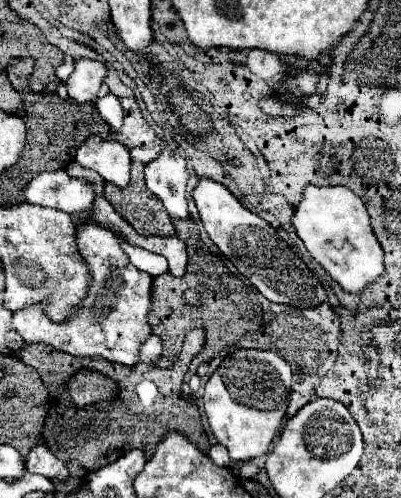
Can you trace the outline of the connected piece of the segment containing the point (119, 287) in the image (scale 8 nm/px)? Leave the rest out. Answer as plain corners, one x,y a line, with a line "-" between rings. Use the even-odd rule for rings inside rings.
79,223
77,245
85,263
93,271
93,287
89,287
89,295
77,315
65,323
49,323
41,307
27,307
13,315
13,327
27,343
45,343
73,357
103,357
127,367
137,365
139,347
151,335
147,313
151,307
149,295
153,277
139,271
129,261
119,239
109,229
93,223

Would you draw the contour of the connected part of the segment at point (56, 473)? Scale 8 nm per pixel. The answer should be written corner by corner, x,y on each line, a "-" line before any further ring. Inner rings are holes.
45,445
33,447
25,461
27,461
29,473
37,473
37,475
43,475
47,479
61,479
61,481
67,481
71,477
65,463
59,461

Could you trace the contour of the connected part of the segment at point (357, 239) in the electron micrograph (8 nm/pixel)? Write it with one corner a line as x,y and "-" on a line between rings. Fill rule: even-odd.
307,185
291,219
313,259
349,293
359,293
383,275
383,249
377,243
363,201
349,187

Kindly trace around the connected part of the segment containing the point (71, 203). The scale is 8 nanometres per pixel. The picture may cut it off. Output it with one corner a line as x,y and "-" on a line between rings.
63,169
45,171
33,177
25,191
25,203
41,205
75,215
93,205
93,189
89,183
69,177

